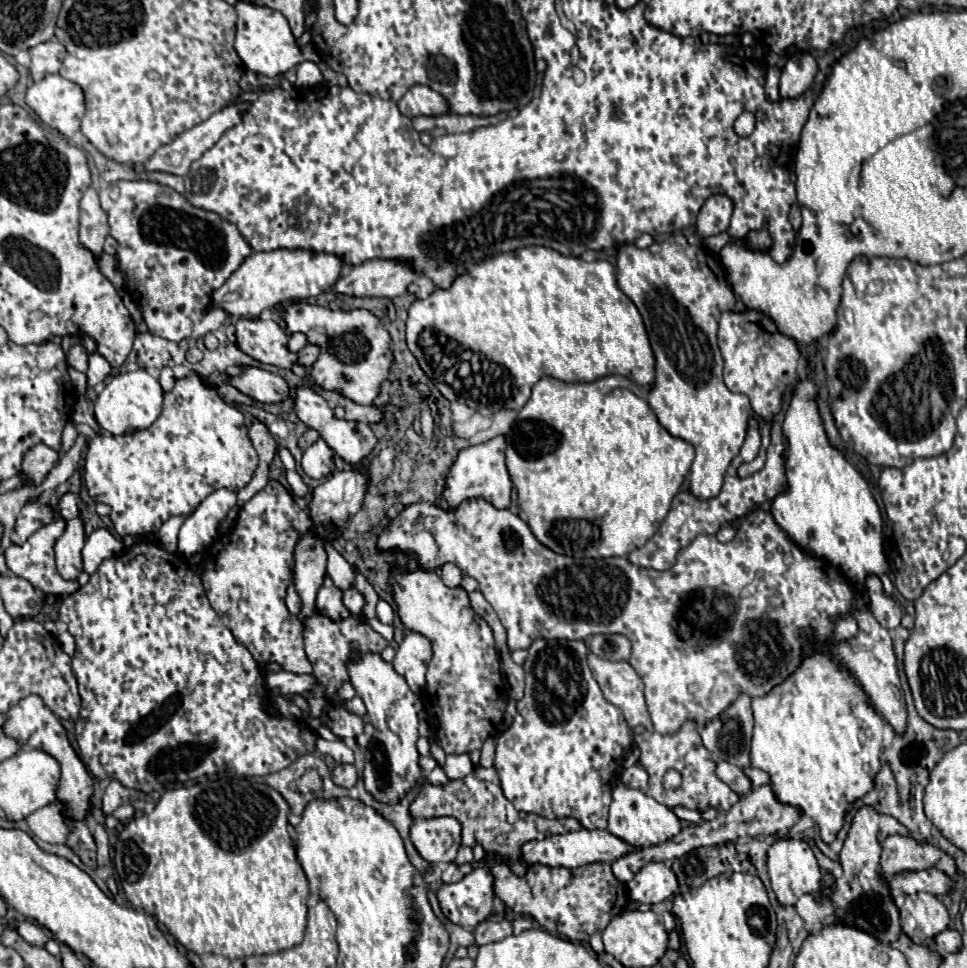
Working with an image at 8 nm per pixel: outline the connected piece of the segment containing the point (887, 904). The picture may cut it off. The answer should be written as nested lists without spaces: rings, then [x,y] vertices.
[[[862,806],[856,812],[856,816],[852,818],[852,824],[850,824],[848,838],[846,838],[844,848],[840,852],[840,864],[844,868],[844,876],[836,880],[834,894],[832,894],[832,904],[836,906],[836,920],[838,922],[856,926],[856,928],[876,936],[884,944],[898,940],[898,936],[902,932],[898,908],[892,900],[892,894],[888,890],[888,884],[882,878],[882,870],[878,864],[880,848],[882,848],[880,838],[884,840],[890,834],[912,837],[910,830],[906,830],[906,826],[902,826],[896,818],[880,814],[872,806]]]

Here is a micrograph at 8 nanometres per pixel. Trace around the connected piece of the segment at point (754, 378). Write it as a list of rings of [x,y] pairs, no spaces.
[[[724,312],[718,328],[718,346],[724,356],[724,384],[732,392],[746,394],[750,398],[756,418],[770,422],[780,410],[782,392],[796,382],[796,366],[800,360],[798,344],[780,334],[778,328],[758,312]]]

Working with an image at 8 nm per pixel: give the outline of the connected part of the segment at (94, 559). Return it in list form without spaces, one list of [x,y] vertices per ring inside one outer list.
[[[104,528],[94,530],[88,538],[86,538],[86,546],[82,550],[84,556],[84,572],[94,574],[98,570],[98,566],[106,560],[106,558],[114,558],[122,552],[124,544],[120,538],[116,538],[114,534],[110,534]]]

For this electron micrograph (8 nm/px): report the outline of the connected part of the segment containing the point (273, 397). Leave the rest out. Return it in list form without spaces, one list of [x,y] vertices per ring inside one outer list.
[[[244,368],[244,374],[234,376],[230,382],[240,392],[262,404],[278,404],[290,396],[288,382],[280,374],[262,368]]]

